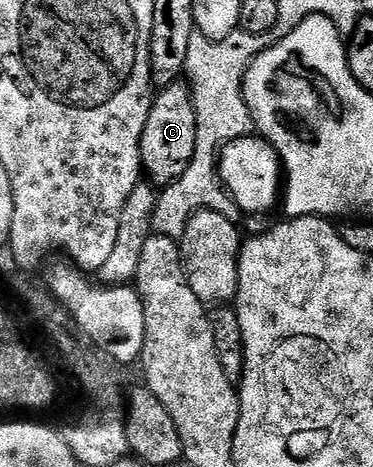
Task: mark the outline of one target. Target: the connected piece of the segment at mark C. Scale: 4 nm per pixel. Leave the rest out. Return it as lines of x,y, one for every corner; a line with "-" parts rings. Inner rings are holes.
189,82
173,83
155,94
148,121
144,125
144,133
140,137
142,169
145,178
155,188
170,187
180,177
184,177
184,169
192,165
192,157
196,153
197,128
196,105

